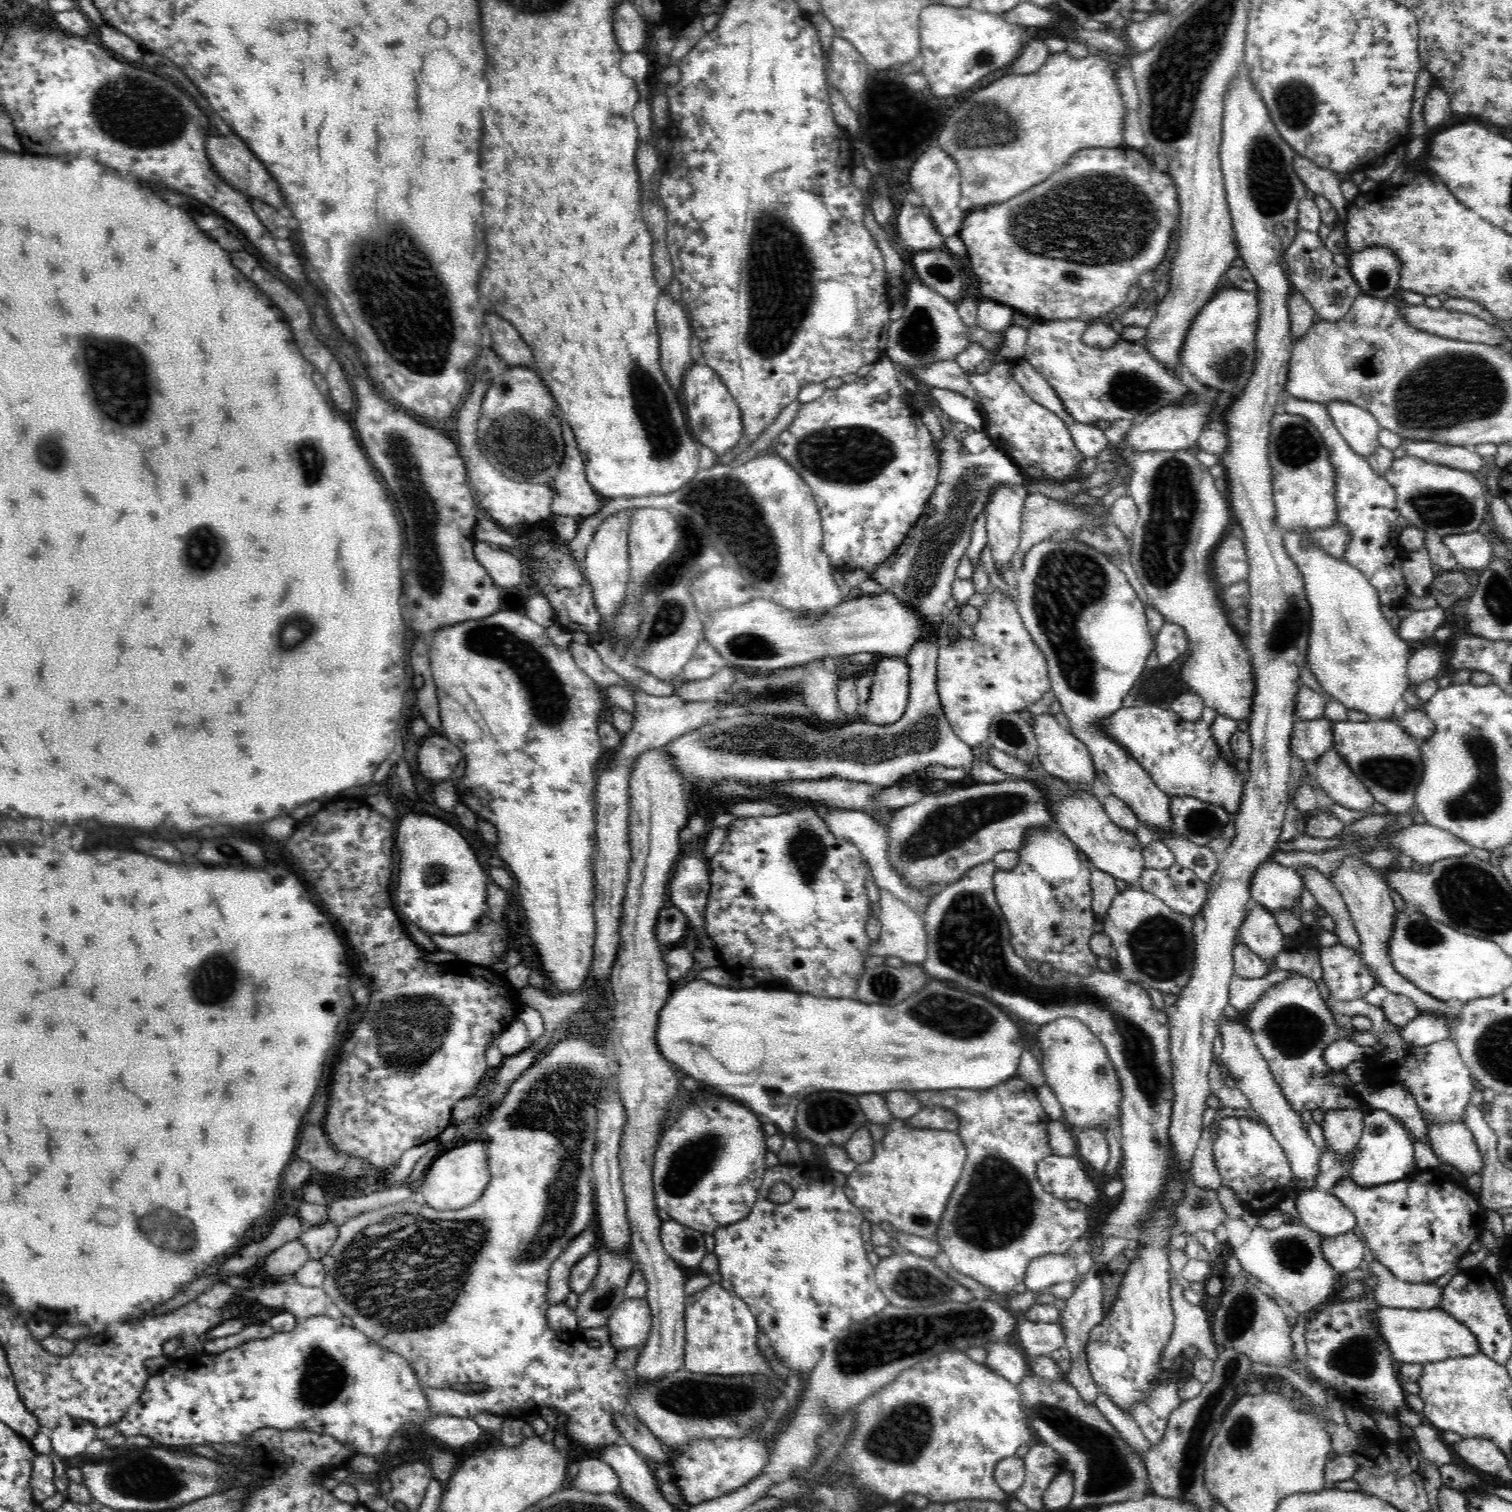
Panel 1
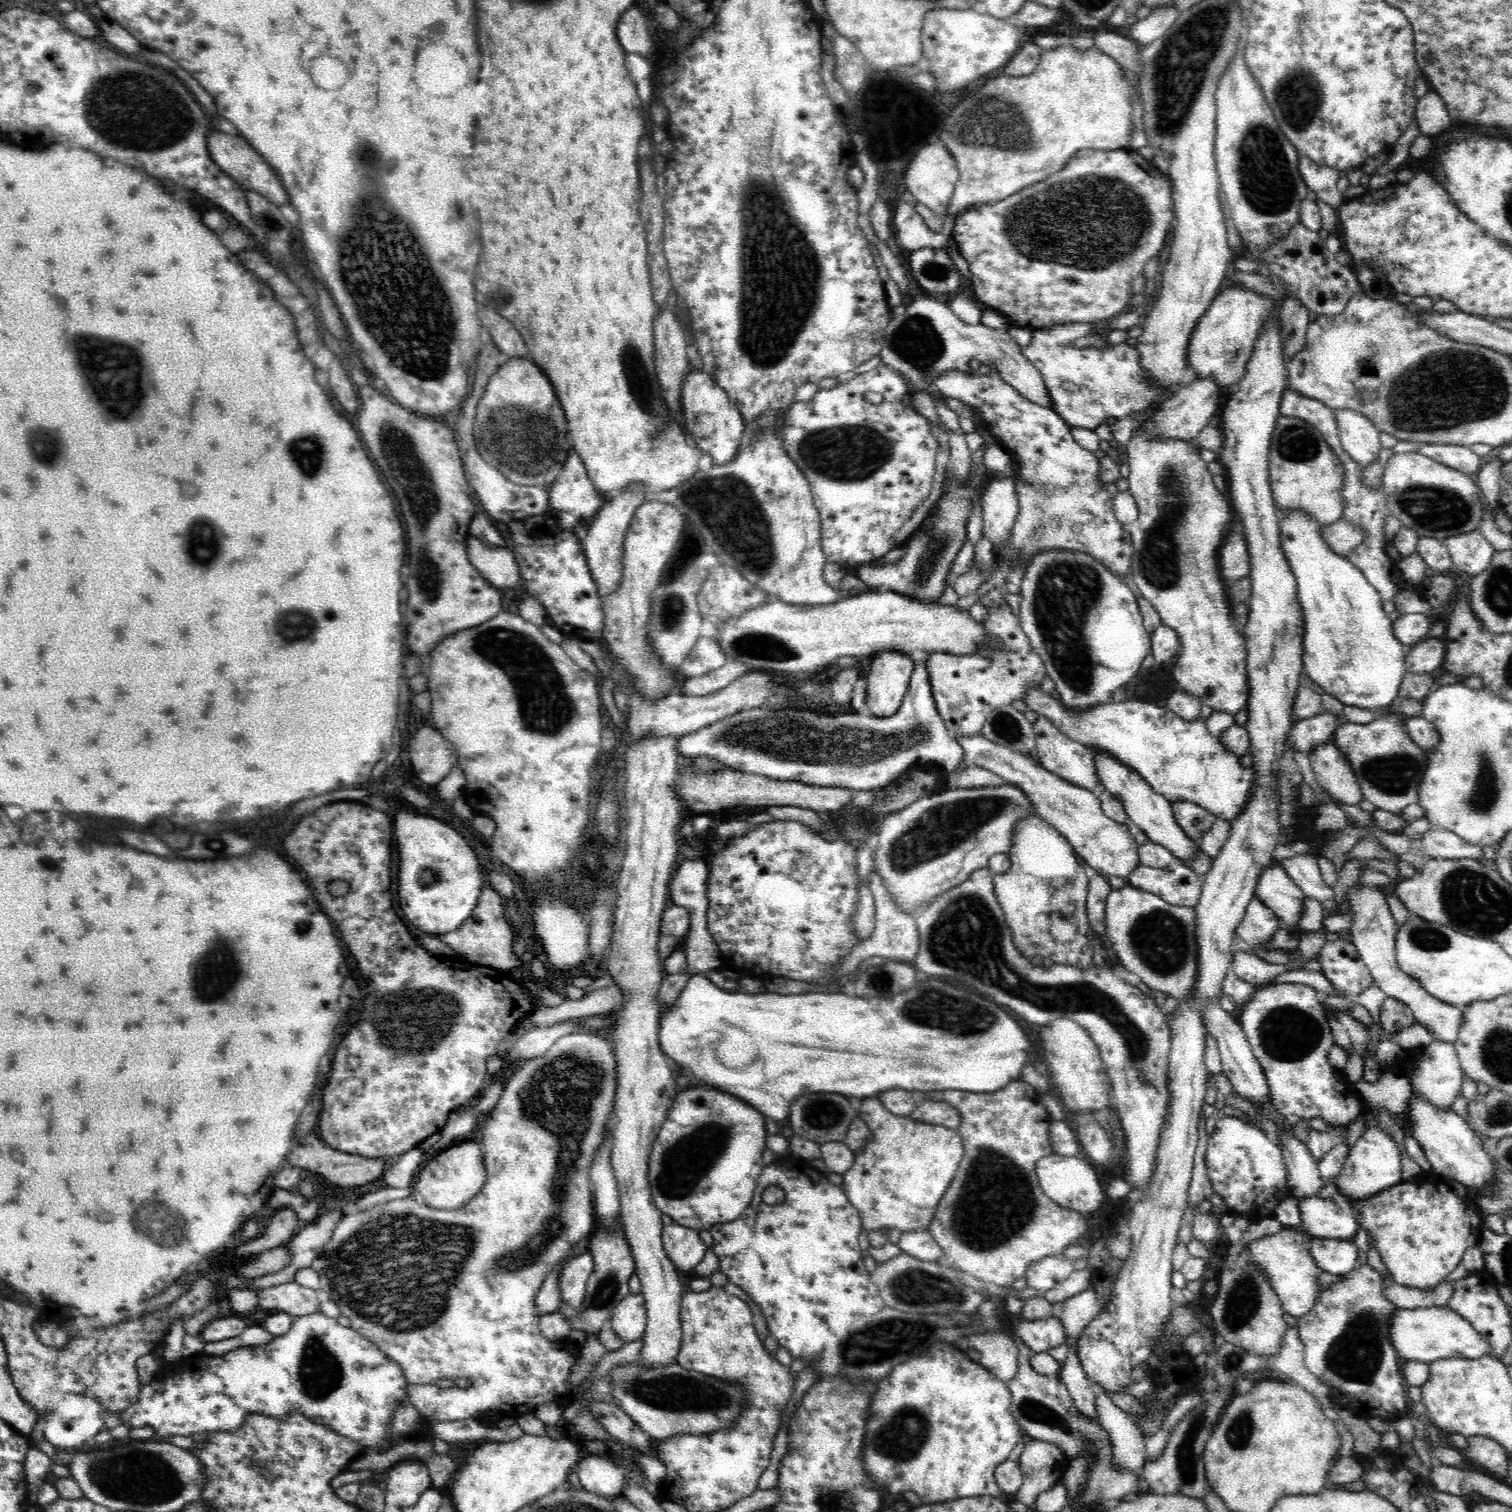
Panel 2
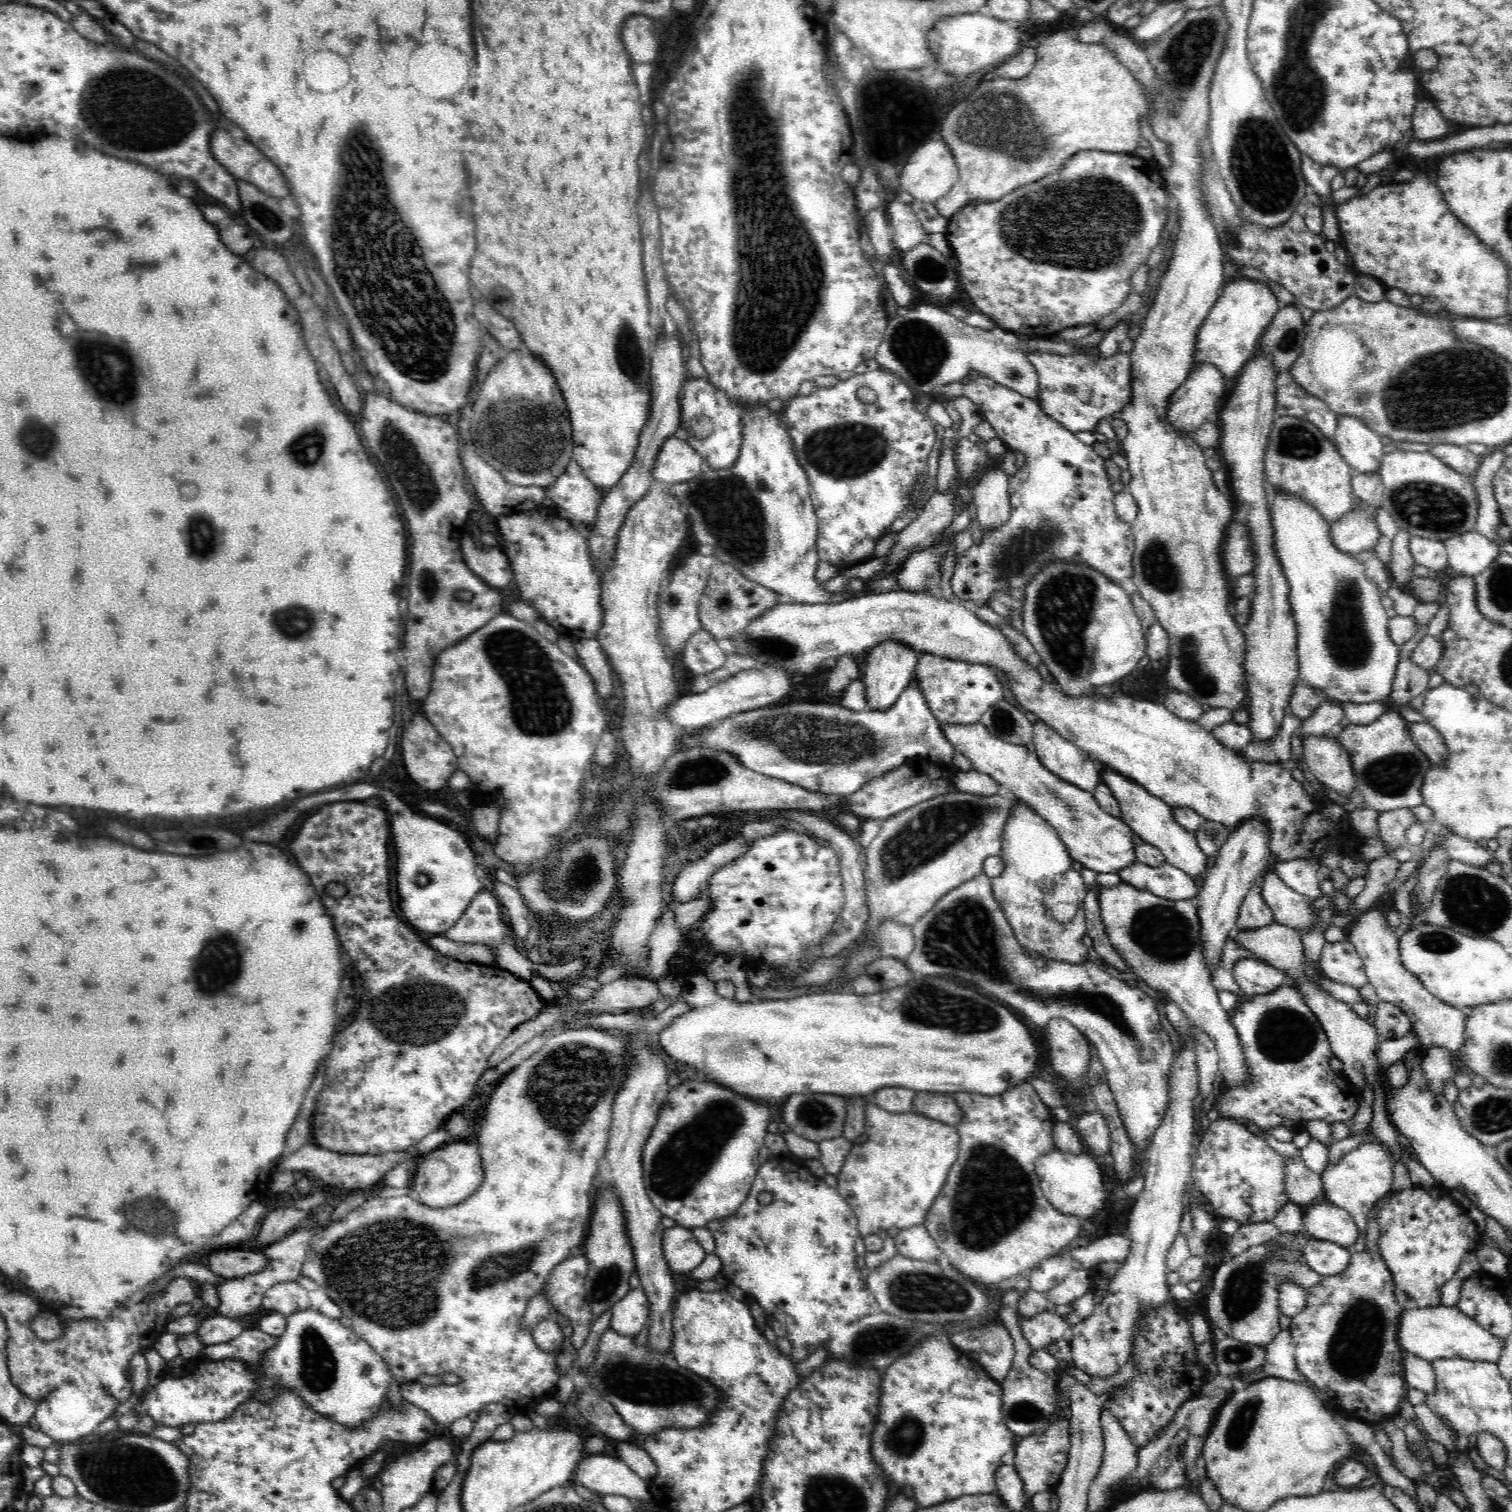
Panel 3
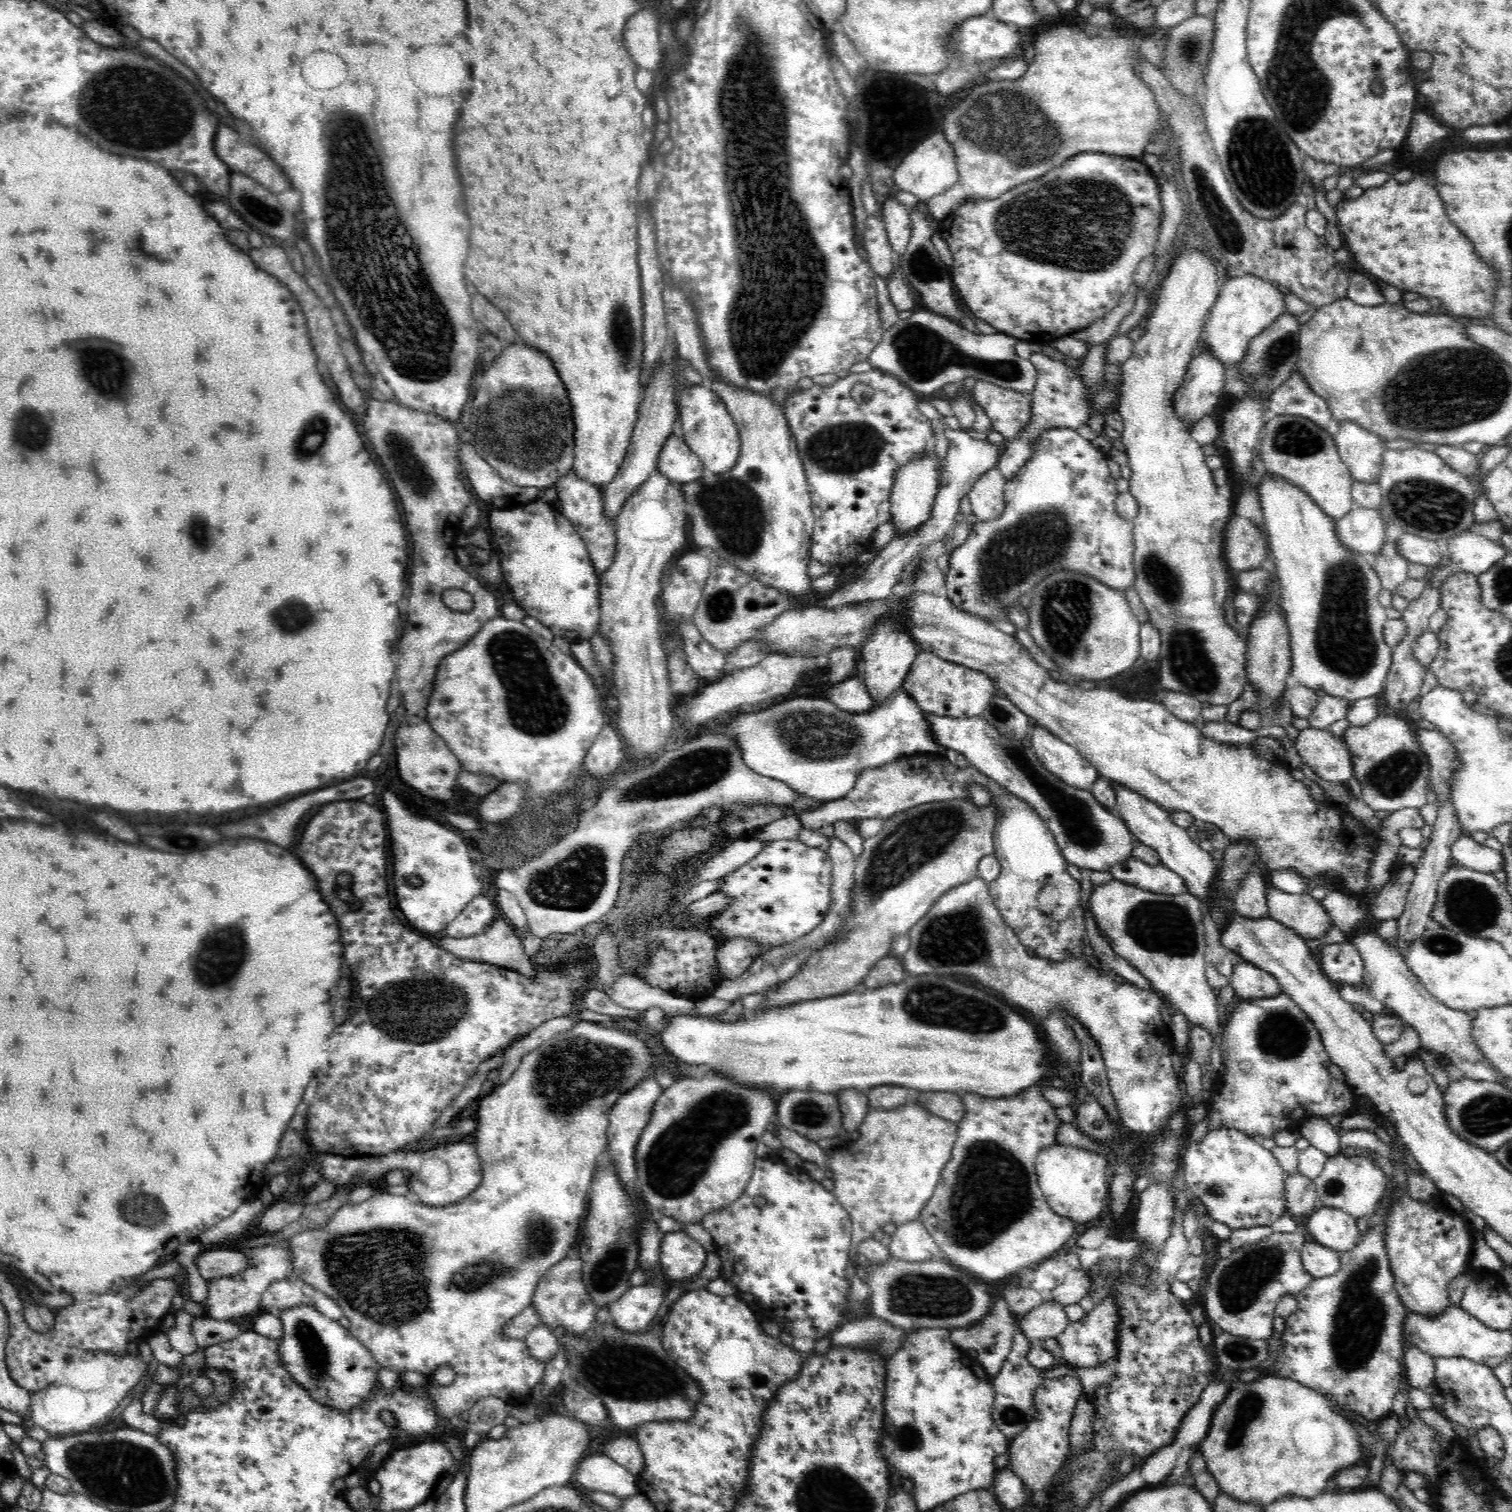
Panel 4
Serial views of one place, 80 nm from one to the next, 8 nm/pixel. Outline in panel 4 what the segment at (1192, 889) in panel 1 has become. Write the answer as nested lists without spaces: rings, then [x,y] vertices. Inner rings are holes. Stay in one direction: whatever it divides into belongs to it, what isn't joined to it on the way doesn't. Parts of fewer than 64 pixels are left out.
[[[1129,858],[1110,868],[1114,879],[1132,884],[1158,895],[1179,896],[1188,893],[1184,879],[1178,873],[1160,863],[1149,865],[1137,858]]]

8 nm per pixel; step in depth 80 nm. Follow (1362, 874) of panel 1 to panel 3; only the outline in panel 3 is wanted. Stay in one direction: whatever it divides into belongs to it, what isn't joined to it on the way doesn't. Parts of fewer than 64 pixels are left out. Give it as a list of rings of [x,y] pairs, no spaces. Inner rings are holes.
[[[1376,903],[1358,915],[1354,920],[1354,926],[1350,928],[1348,940],[1362,957],[1368,982],[1374,986],[1379,1000],[1400,1007],[1406,1013],[1406,1017],[1410,1017],[1412,1028],[1422,1041],[1421,1051],[1438,1046],[1448,1049],[1455,1058],[1465,1041],[1464,1031],[1469,1012],[1453,1007],[1434,996],[1426,990],[1416,975],[1404,968],[1399,951],[1399,940],[1394,933],[1395,929],[1390,929],[1386,916],[1387,911]]]

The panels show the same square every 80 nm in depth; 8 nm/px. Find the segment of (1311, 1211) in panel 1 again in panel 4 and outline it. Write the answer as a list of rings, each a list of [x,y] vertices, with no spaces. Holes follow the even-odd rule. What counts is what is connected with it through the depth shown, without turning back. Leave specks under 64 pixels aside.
[[[1316,1206],[1305,1228],[1311,1240],[1339,1253],[1354,1249],[1361,1237],[1353,1216],[1327,1206]]]

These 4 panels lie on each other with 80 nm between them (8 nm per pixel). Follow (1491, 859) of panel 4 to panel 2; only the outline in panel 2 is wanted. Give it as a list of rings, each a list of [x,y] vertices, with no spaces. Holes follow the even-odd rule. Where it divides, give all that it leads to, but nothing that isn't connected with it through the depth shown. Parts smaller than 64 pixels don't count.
[[[1430,827],[1421,839],[1415,840],[1418,850],[1423,852],[1423,857],[1442,859],[1478,859],[1482,855],[1482,847],[1466,842],[1453,832]]]

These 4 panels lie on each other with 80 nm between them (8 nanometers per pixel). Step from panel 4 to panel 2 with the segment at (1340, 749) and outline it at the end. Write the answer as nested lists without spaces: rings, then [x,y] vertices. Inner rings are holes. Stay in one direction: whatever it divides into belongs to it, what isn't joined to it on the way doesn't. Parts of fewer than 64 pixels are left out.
[[[1333,741],[1316,746],[1310,753],[1311,754],[1308,756],[1317,784],[1323,787],[1331,798],[1335,798],[1335,800],[1338,800],[1343,804],[1359,806],[1358,804],[1364,800],[1364,795],[1362,795],[1362,789],[1360,789],[1360,783],[1358,782],[1357,776],[1349,765],[1348,757],[1344,755]]]

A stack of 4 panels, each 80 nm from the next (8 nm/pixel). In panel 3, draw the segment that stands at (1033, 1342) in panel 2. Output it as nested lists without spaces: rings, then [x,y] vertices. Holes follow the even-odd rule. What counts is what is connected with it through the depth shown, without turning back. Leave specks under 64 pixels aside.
[[[1053,1307],[1034,1314],[1032,1318],[1022,1318],[1020,1326],[1033,1350],[1046,1349],[1050,1344],[1067,1338],[1070,1328],[1064,1315],[1058,1314]]]

